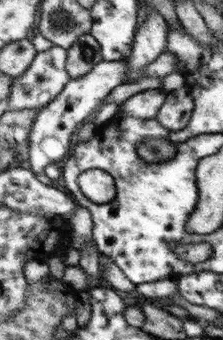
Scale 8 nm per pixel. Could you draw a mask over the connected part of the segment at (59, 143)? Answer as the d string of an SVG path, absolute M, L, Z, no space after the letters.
M105 61L97 63L87 75L71 79L65 88L36 116L31 135L31 170L35 174L44 172L44 168L54 162L62 163L71 152L69 144L75 128L93 112L101 101L116 87L126 82L130 66L123 61Z

